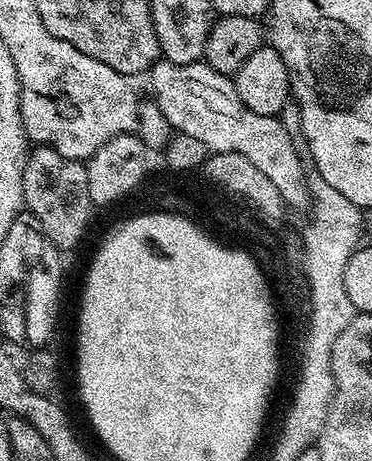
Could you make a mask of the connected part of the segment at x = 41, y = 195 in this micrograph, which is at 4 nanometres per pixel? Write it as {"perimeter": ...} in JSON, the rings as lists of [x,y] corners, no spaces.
{"perimeter":[[[35,146],[29,152],[24,169],[24,203],[59,249],[76,246],[90,227],[92,204],[86,163],[64,157],[54,147]]]}

